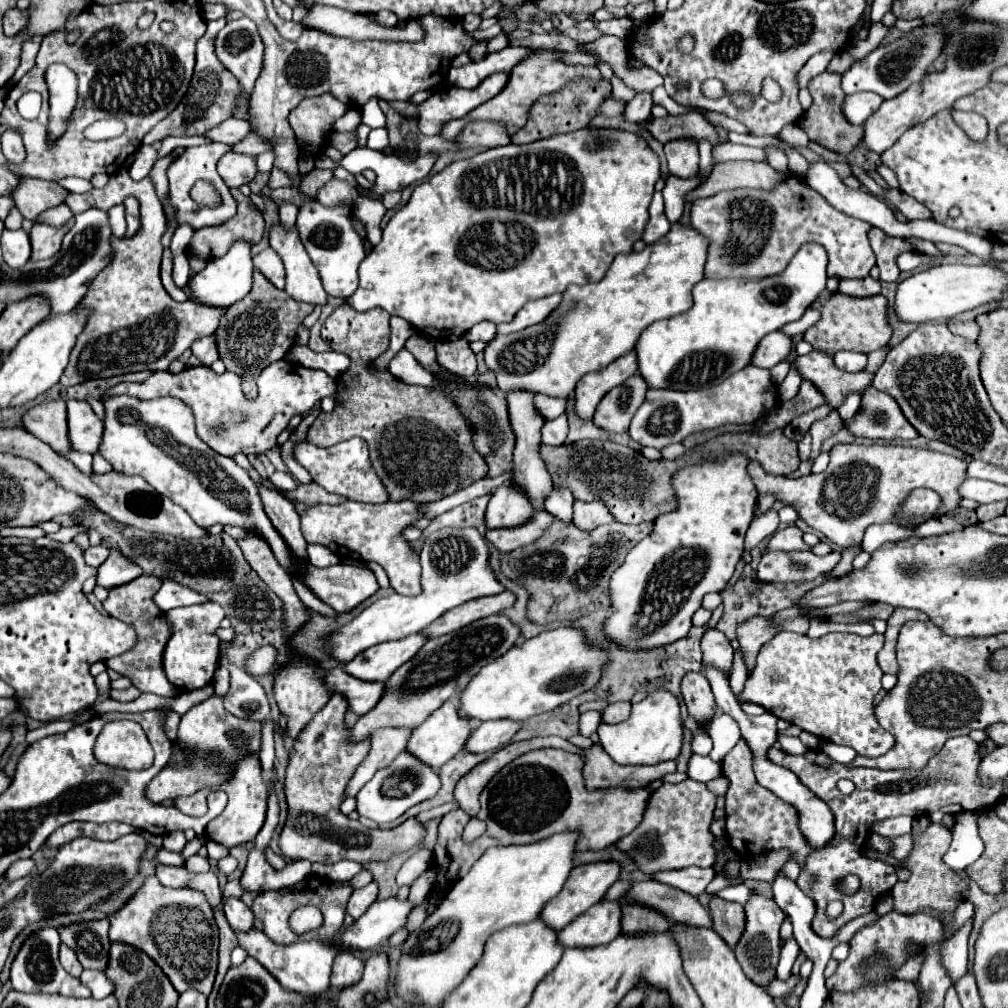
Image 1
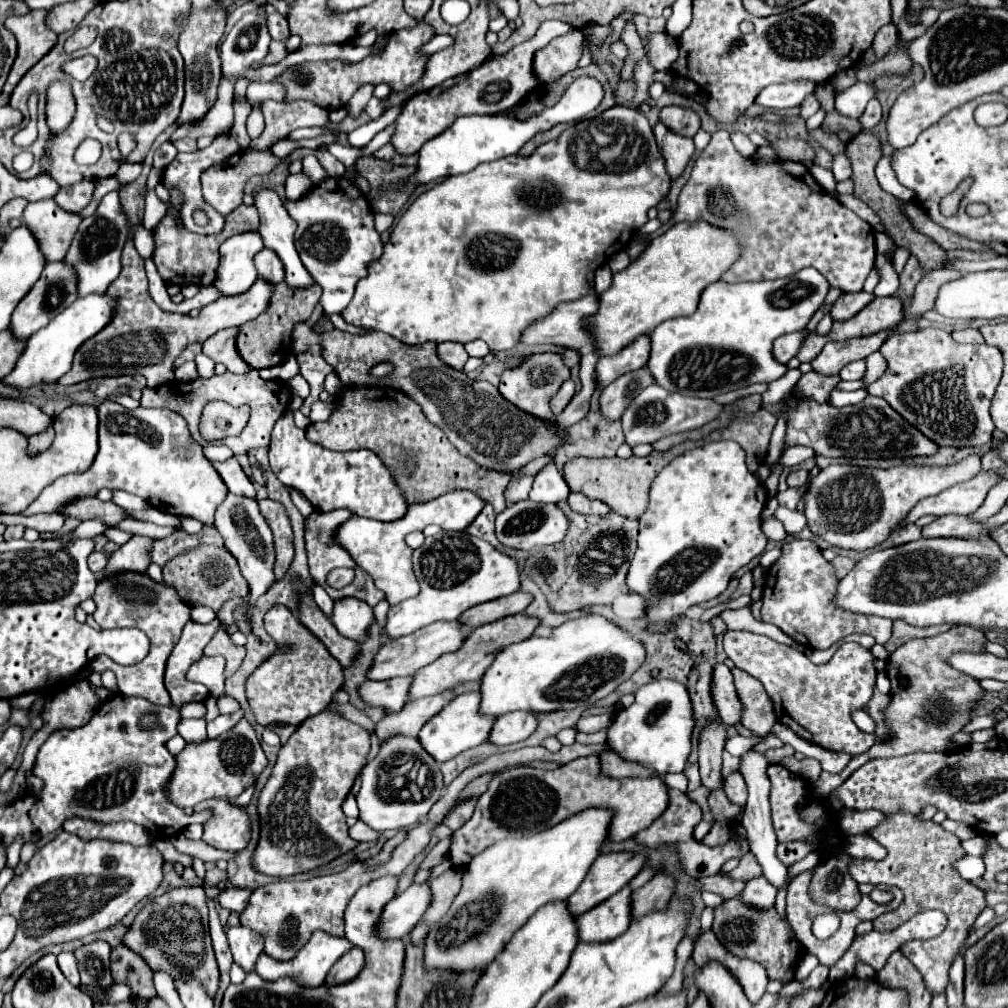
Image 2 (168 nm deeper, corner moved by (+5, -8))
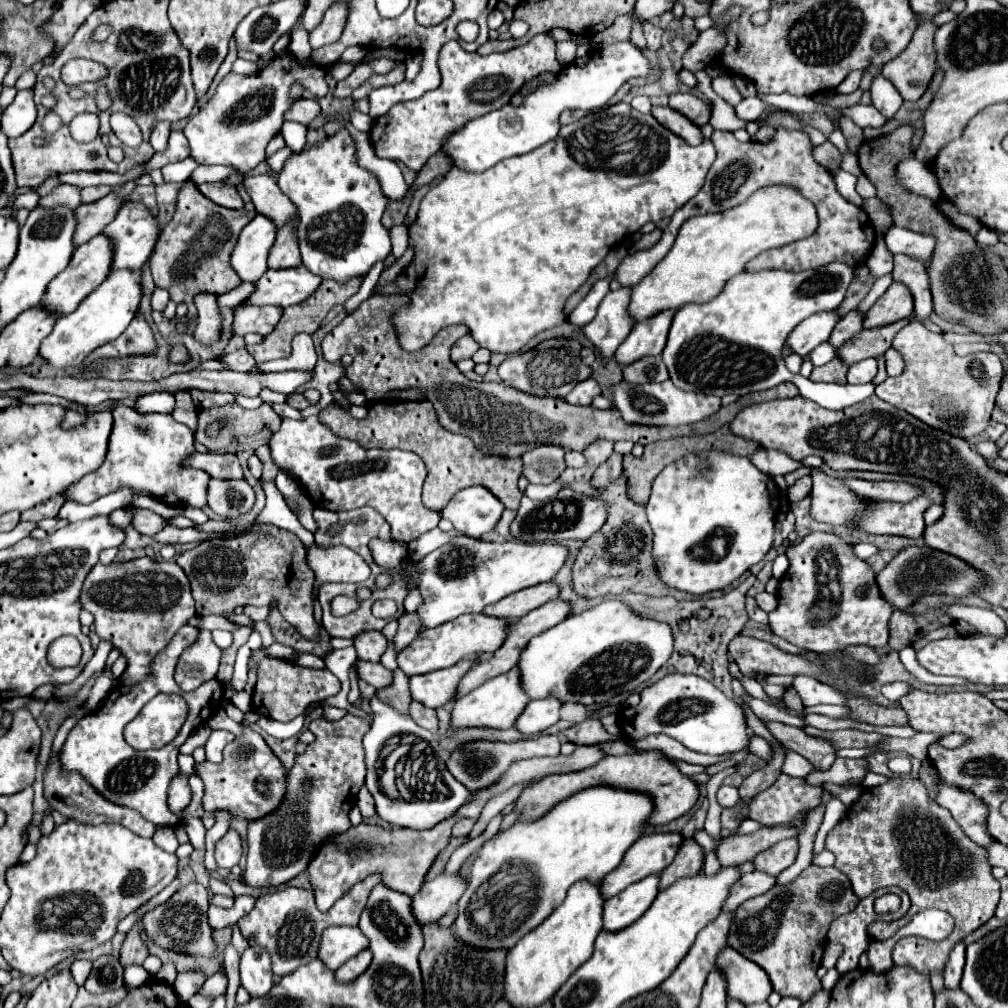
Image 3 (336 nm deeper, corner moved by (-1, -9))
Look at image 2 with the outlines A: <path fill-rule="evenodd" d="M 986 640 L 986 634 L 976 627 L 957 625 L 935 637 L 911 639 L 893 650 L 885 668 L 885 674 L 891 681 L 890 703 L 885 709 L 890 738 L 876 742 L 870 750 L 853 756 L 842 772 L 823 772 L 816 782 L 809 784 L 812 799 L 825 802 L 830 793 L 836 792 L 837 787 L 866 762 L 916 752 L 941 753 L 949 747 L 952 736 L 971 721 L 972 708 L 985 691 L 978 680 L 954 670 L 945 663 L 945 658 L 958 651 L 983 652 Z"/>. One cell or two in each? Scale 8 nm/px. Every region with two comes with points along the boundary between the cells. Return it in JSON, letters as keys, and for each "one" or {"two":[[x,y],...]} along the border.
{"A":"one"}

